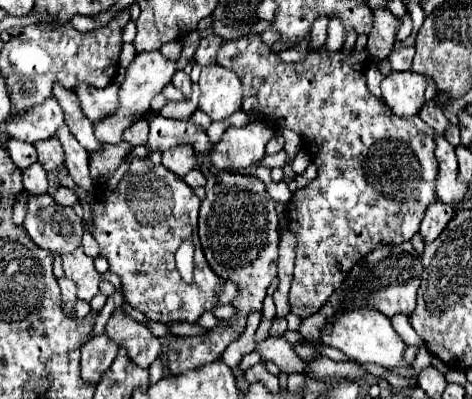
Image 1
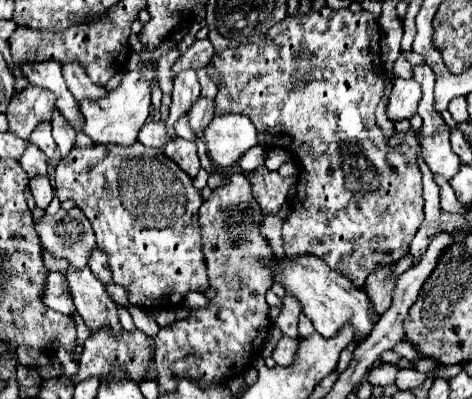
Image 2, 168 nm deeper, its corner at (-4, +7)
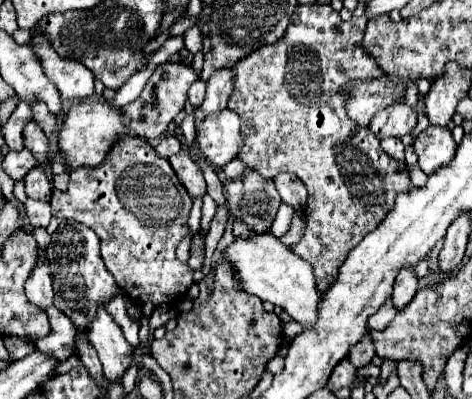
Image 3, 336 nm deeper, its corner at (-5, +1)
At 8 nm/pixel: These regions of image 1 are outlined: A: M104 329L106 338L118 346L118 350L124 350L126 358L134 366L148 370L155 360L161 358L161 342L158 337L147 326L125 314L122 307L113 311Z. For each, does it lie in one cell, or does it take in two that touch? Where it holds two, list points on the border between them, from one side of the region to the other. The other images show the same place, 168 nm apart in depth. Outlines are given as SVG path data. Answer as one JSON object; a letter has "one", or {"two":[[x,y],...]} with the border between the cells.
{"A":"one"}

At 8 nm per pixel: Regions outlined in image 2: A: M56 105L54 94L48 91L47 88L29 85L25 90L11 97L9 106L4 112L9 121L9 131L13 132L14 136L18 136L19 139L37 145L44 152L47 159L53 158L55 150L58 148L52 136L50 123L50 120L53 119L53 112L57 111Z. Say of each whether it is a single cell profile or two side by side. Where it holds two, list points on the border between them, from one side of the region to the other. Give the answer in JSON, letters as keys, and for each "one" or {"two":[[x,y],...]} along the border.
{"A":{"two":[[49,122],[42,121],[28,136],[29,141]]}}

